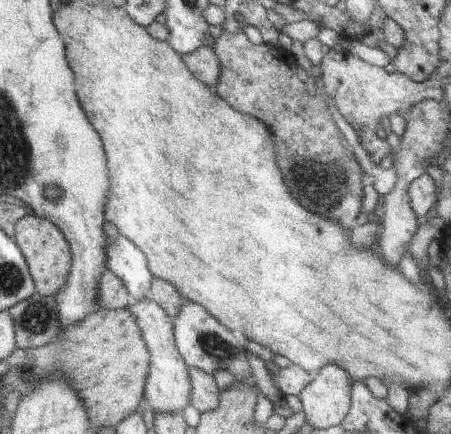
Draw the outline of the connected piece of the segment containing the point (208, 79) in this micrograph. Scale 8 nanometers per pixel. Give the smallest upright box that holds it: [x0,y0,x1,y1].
[182,45,221,86]

